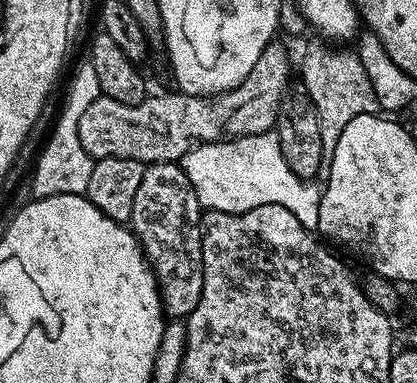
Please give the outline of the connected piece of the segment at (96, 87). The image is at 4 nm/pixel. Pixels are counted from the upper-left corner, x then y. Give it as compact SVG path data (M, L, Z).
M88 57L82 58L82 63L73 71L73 80L69 83L69 96L65 99L65 108L62 109L57 124L51 127L44 140L46 143L43 143L36 156L38 159L33 167L33 193L31 193L33 199L63 193L85 195L87 181L91 181L91 169L95 161L87 153L87 149L83 149L79 141L79 117L83 117L83 109L87 109L91 101L99 98L102 98L102 93L99 77L95 77L95 65Z

